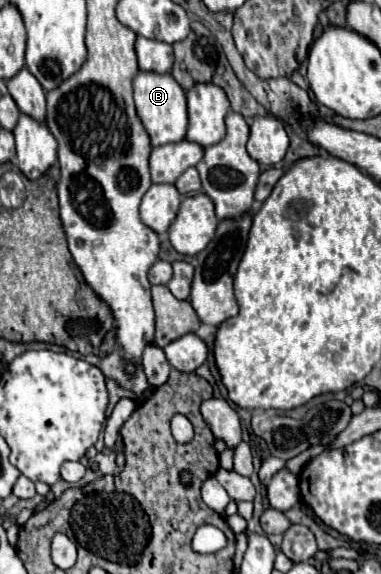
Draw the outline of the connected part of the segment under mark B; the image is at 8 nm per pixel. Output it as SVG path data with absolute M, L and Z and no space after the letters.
M138 72L134 76L134 104L138 118L142 120L152 146L162 146L170 142L180 142L186 138L188 114L186 114L186 94L180 84L172 78L172 74L156 74L156 72Z

